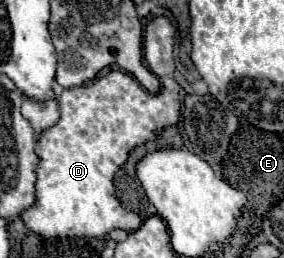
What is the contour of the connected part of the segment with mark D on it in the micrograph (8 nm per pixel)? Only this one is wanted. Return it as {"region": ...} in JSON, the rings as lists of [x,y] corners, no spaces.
{"region":[[[154,18],[144,32],[144,60],[150,72],[160,78],[158,94],[146,92],[146,88],[142,88],[134,76],[122,70],[112,70],[110,74],[94,80],[88,86],[64,88],[60,92],[58,104],[62,110],[62,118],[52,128],[46,128],[46,132],[40,132],[36,142],[36,154],[40,156],[40,164],[36,170],[36,200],[20,214],[20,220],[28,230],[42,238],[102,238],[116,228],[122,228],[126,232],[134,232],[140,228],[142,218],[132,210],[122,208],[122,204],[118,204],[118,198],[114,196],[114,174],[126,162],[126,156],[134,146],[152,140],[164,126],[178,122],[180,86],[174,82],[172,76],[176,68],[172,50],[174,28],[170,20]]]}

